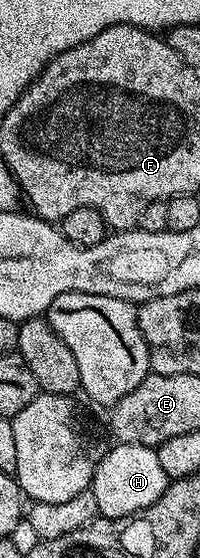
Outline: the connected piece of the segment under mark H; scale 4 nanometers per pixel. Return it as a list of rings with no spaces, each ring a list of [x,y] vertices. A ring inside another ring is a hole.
[[[116,443],[115,448],[98,457],[95,476],[91,480],[90,491],[97,498],[99,516],[112,520],[122,516],[134,516],[143,509],[153,506],[161,494],[165,494],[169,477],[161,470],[158,451],[140,444]]]

